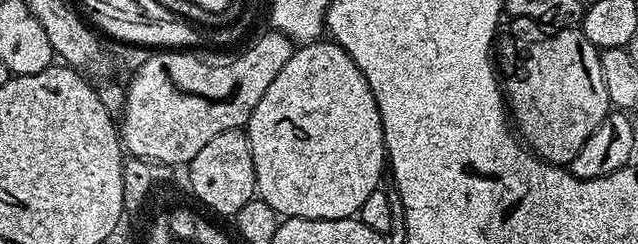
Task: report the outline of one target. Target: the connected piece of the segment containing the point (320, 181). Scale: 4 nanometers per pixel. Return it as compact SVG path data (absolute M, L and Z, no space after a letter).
M331 41L305 43L293 50L292 56L286 61L286 65L283 65L282 71L278 73L274 81L271 81L270 87L266 89L266 93L258 101L258 105L255 105L252 116L249 117L246 124L246 134L252 150L259 198L264 199L266 205L270 205L270 209L274 209L277 216L280 217L290 219L351 219L360 212L363 203L366 202L366 197L370 197L370 193L374 193L381 186L380 174L383 171L385 174L386 171L384 130L374 93L370 89L366 77L362 77L358 65L354 65L354 61L346 53L346 49Z

